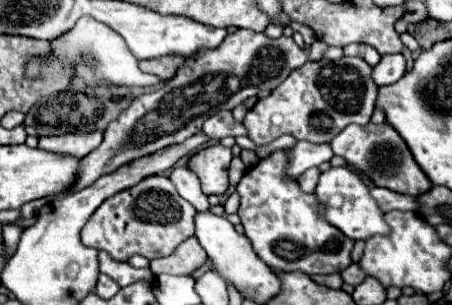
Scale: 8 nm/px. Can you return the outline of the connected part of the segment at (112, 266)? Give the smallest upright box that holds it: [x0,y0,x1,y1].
[99,251,153,287]

